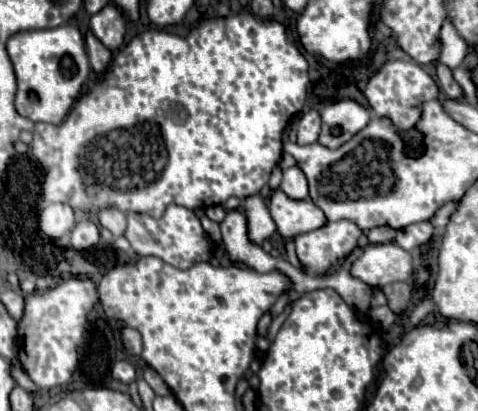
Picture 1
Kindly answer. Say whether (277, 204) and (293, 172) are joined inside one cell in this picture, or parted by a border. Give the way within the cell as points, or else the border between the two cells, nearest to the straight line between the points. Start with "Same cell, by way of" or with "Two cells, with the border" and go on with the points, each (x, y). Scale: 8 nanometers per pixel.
Two cells, with the border (279, 188), (280, 191), (283, 191), (290, 199), (311, 199)

